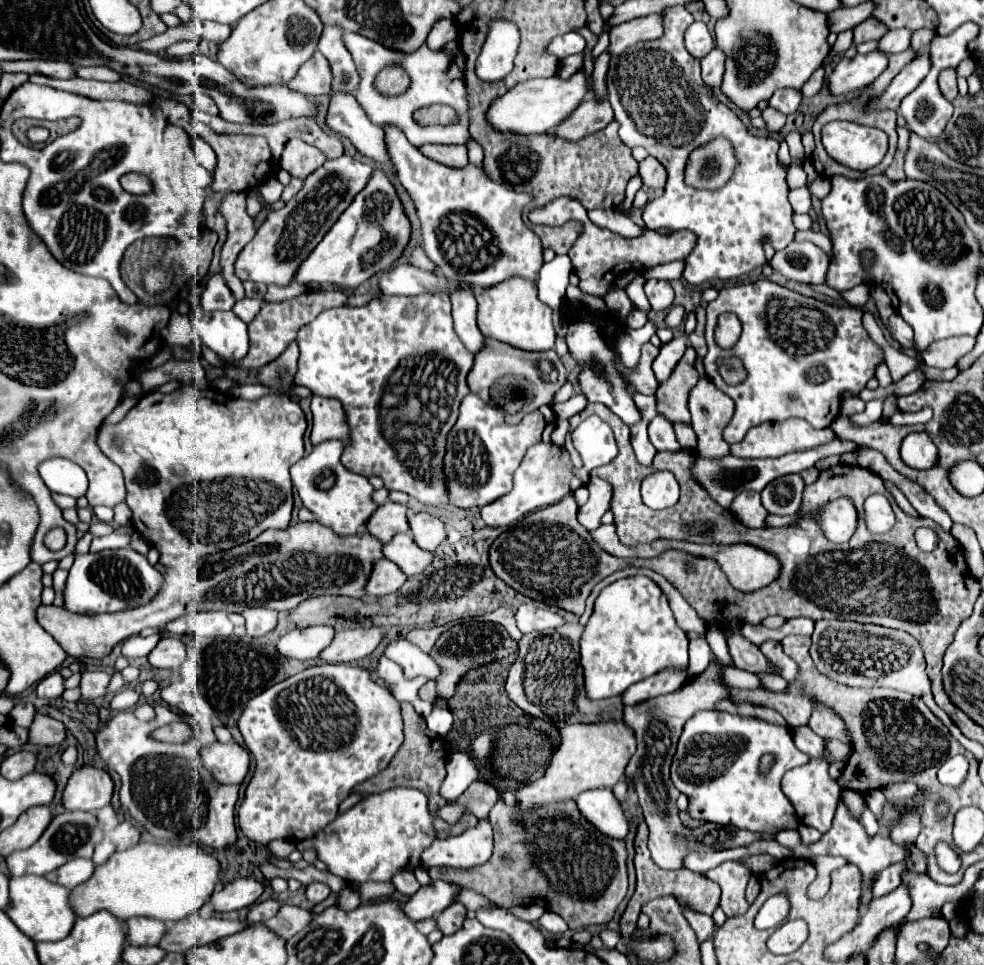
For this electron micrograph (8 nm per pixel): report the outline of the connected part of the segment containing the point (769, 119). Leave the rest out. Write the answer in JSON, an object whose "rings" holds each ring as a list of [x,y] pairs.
{"rings":[[[766,108],[762,112],[762,118],[766,122],[766,128],[768,132],[780,132],[786,124],[786,116],[780,116],[780,112],[772,112],[772,108]]]}

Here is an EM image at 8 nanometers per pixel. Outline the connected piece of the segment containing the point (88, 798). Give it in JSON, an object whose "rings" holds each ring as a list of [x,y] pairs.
{"rings":[[[82,766],[72,772],[64,790],[64,806],[70,812],[96,812],[110,804],[114,792],[112,776],[96,766]]]}

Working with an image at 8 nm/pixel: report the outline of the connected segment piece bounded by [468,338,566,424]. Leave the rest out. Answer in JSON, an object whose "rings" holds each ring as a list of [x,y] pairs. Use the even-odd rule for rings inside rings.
{"rings":[[[484,338],[484,348],[476,354],[476,360],[474,360],[474,366],[468,374],[468,388],[470,392],[478,394],[484,402],[490,402],[490,386],[494,384],[494,380],[506,376],[506,374],[520,374],[524,376],[528,382],[534,384],[534,400],[532,400],[532,408],[528,410],[520,410],[516,414],[512,414],[512,418],[506,418],[508,424],[518,424],[524,414],[536,410],[538,406],[544,406],[544,404],[550,404],[552,402],[552,396],[556,390],[560,390],[566,382],[566,368],[562,364],[562,360],[558,358],[558,354],[554,350],[544,350],[544,352],[526,352],[526,350],[520,350],[520,348],[512,348],[510,344],[504,344],[500,340],[494,340],[494,338]]]}

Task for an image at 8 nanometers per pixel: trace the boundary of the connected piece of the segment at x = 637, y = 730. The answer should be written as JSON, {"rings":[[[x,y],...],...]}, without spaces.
{"rings":[[[716,660],[710,662],[706,672],[702,672],[694,680],[688,680],[676,692],[652,698],[652,700],[642,702],[638,706],[626,706],[624,708],[624,724],[628,724],[628,728],[634,730],[636,744],[638,744],[636,754],[628,762],[624,776],[634,784],[634,790],[638,794],[640,808],[644,812],[644,820],[650,828],[648,846],[652,852],[652,860],[660,868],[682,868],[682,858],[690,850],[726,850],[726,848],[734,848],[734,846],[748,846],[756,840],[756,834],[752,834],[752,832],[732,828],[732,826],[720,826],[720,824],[714,824],[714,828],[716,828],[714,832],[702,830],[702,832],[698,832],[700,836],[692,836],[692,830],[688,830],[680,824],[678,808],[676,808],[676,798],[680,792],[676,792],[676,788],[670,780],[670,762],[672,762],[672,756],[676,752],[676,742],[680,738],[684,722],[688,718],[692,718],[696,712],[712,710],[712,708],[720,710],[720,712],[758,718],[758,720],[764,720],[770,724],[792,728],[790,724],[786,724],[786,720],[776,710],[760,708],[760,706],[748,704],[748,702],[734,704],[732,700],[728,700],[728,688],[720,680],[720,670],[716,668]]]}

